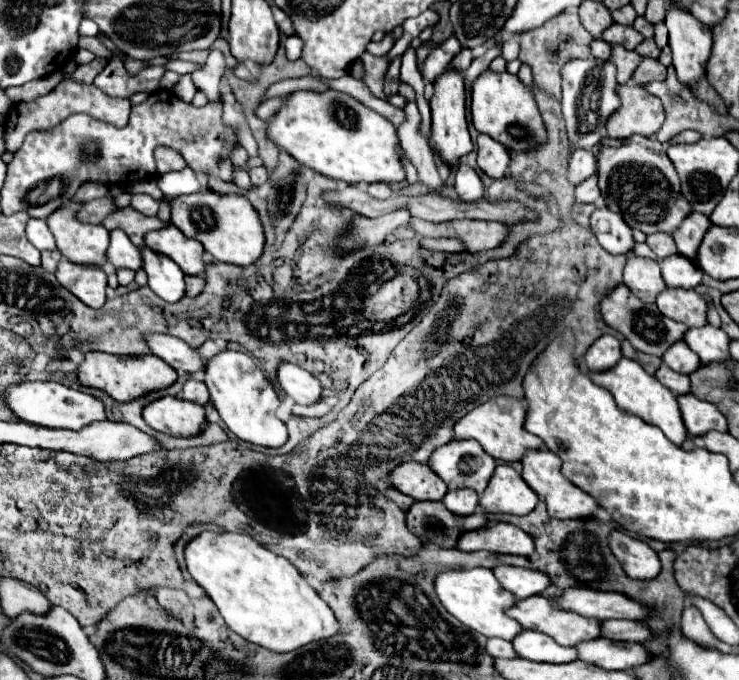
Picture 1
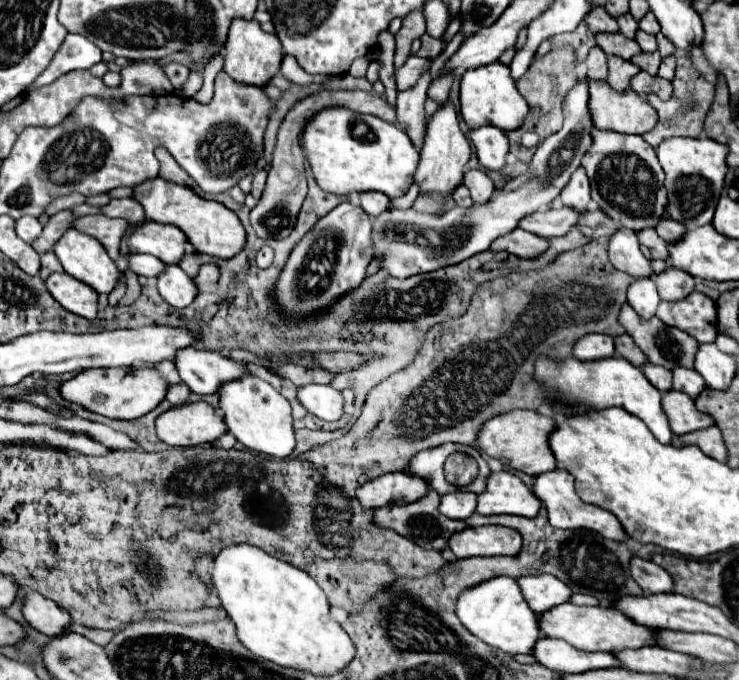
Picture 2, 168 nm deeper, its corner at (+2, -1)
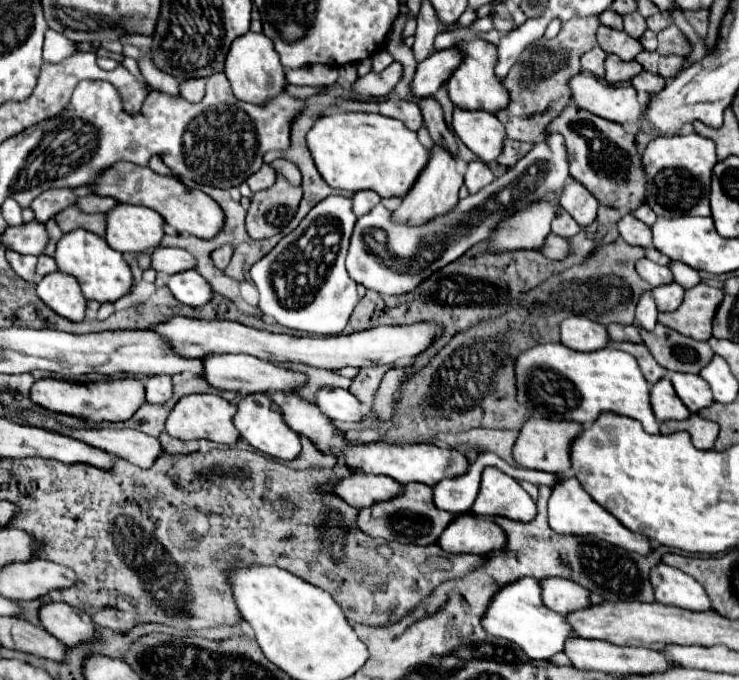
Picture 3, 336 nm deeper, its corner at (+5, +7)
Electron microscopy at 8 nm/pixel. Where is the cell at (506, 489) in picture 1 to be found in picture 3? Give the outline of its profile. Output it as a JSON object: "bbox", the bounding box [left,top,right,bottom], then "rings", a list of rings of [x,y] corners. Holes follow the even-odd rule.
{"bbox":[472,467,536,523],"rings":[[[486,467],[472,513],[526,523],[536,517],[536,503],[516,479],[502,473],[498,467]]]}

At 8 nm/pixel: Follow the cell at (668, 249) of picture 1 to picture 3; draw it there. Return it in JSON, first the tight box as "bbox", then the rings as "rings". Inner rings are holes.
{"bbox":[618,215,652,249],"rings":[[[622,215],[618,219],[618,233],[630,245],[640,245],[644,249],[652,247],[652,231],[648,225],[638,221],[634,215]]]}

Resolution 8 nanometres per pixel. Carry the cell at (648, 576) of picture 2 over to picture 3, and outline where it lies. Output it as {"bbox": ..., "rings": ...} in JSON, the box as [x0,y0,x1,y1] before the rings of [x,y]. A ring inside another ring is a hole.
{"bbox":[650,565,712,611],"rings":[[[658,565],[650,571],[650,581],[656,591],[656,601],[692,611],[710,611],[712,603],[704,587],[690,575],[670,565]]]}

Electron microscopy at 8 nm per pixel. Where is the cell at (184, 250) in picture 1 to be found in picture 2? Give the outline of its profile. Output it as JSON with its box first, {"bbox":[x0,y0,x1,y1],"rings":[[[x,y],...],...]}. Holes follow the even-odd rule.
{"bbox":[129,221,187,263],"rings":[[[147,221],[145,225],[137,227],[135,233],[129,237],[129,251],[131,253],[149,253],[161,259],[163,263],[181,263],[185,255],[187,237],[181,229],[165,223]]]}

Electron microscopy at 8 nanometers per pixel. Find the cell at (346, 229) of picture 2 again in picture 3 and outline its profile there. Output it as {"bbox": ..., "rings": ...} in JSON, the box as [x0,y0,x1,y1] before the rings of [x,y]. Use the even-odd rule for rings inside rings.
{"bbox":[250,195,358,335],"rings":[[[330,195],[302,223],[252,265],[250,277],[260,291],[260,311],[276,323],[312,335],[340,335],[358,303],[356,283],[348,277],[344,259],[356,223],[352,199]]]}

